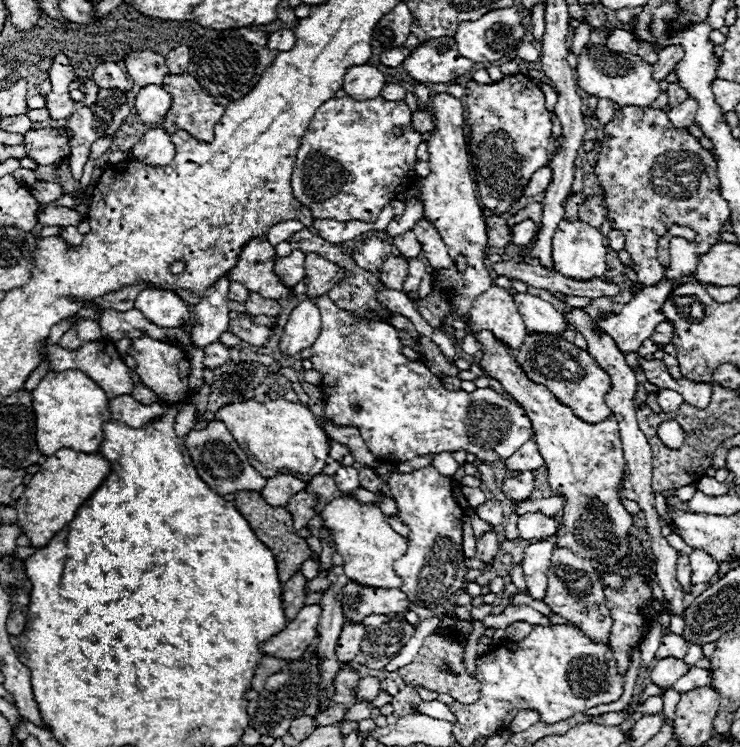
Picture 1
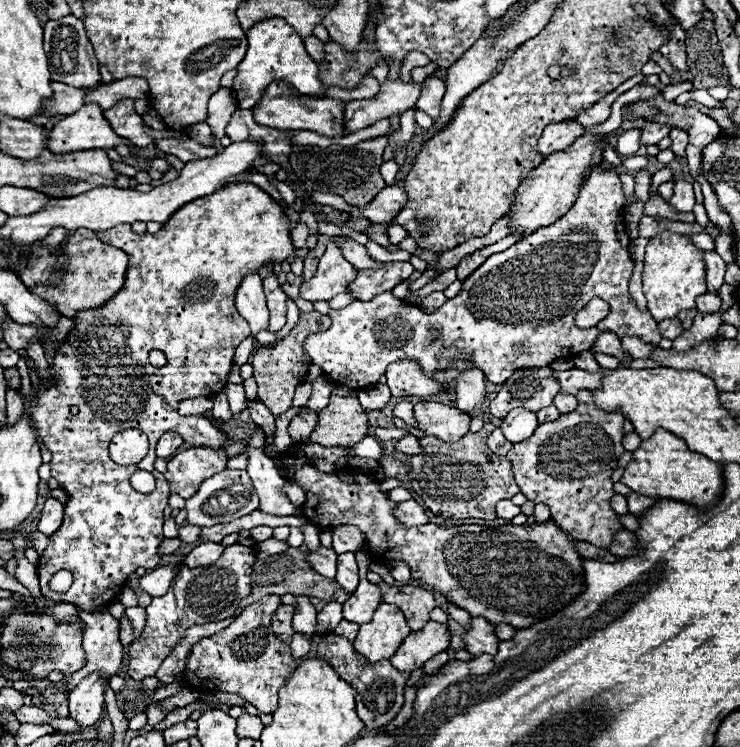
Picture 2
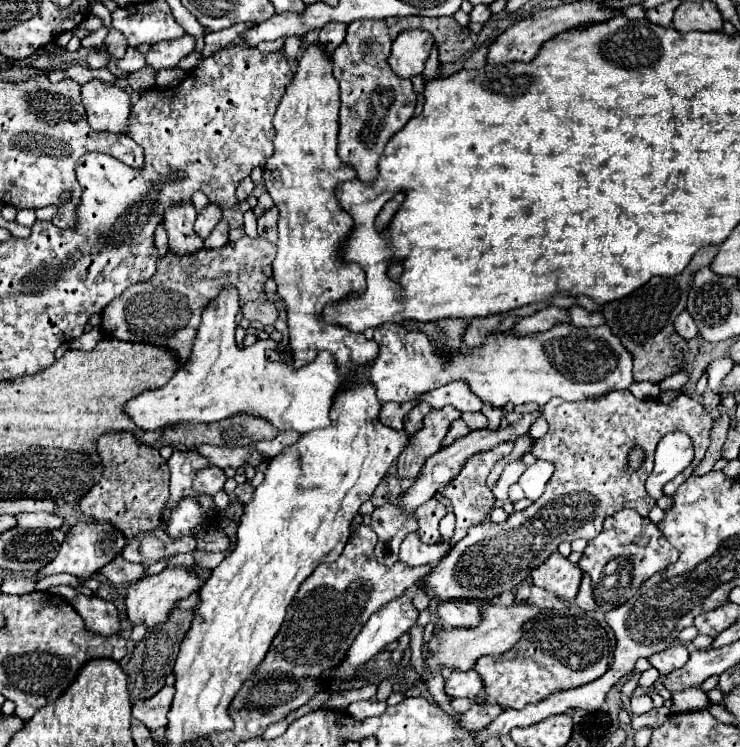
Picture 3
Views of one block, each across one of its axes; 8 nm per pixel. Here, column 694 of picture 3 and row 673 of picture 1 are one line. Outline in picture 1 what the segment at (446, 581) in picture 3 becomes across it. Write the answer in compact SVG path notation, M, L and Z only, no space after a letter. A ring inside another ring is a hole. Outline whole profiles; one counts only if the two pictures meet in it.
M432 634L424 640L418 656L414 658L412 664L404 666L398 670L398 674L404 678L406 684L410 686L422 686L422 688L428 688L428 690L434 690L438 694L450 694L454 700L462 702L462 704L474 704L478 698L480 698L480 682L472 676L468 676L468 672L464 670L464 664L462 664L462 654L464 654L464 648L458 646L454 642L452 636L438 636L438 634ZM442 664L448 664L450 672L442 670L440 666Z

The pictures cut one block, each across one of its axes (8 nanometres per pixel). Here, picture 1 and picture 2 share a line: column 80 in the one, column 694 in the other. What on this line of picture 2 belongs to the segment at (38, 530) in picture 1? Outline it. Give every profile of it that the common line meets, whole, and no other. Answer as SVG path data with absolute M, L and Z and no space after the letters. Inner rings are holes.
M656 430L648 440L640 442L640 448L632 452L632 462L626 464L620 482L644 496L672 498L700 508L712 508L718 504L724 486L720 464L704 458L702 454L690 452L680 438L668 434L666 430Z

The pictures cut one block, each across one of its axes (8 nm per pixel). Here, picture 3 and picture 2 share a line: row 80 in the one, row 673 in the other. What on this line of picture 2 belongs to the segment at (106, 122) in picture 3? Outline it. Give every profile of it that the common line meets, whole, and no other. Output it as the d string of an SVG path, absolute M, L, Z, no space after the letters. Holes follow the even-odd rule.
M92 672L86 678L82 678L82 682L68 696L70 718L78 720L82 728L96 724L104 710L104 690L106 688L108 688L108 682L100 672Z

